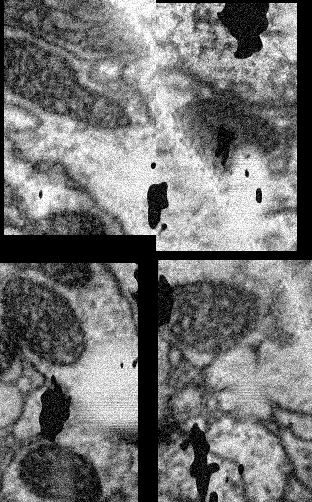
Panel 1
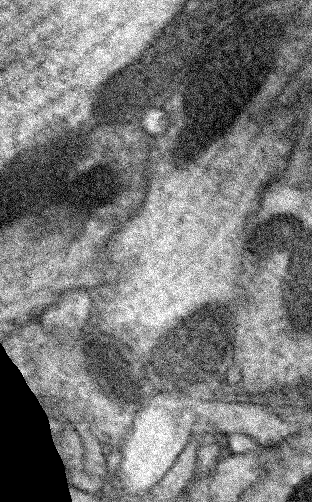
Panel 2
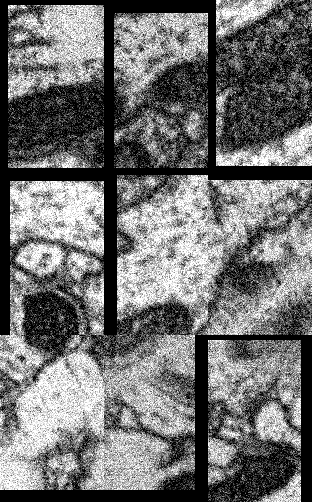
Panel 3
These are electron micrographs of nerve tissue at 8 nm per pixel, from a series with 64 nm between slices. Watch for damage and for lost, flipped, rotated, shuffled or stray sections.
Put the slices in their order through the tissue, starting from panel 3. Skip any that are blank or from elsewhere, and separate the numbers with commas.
3, 2, 1

